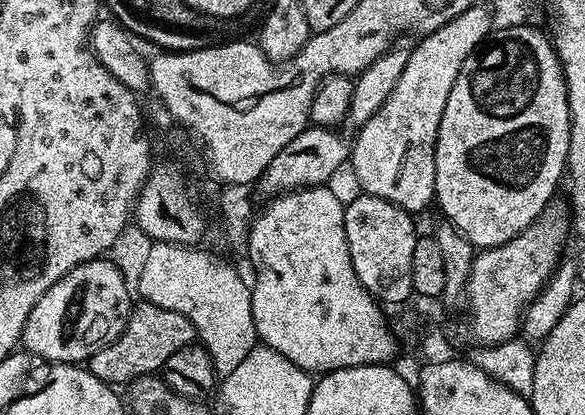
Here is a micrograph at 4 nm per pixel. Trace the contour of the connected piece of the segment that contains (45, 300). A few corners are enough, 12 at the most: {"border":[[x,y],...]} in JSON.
{"border":[[79,264],[31,308],[20,345],[88,363],[129,323],[125,274]]}

